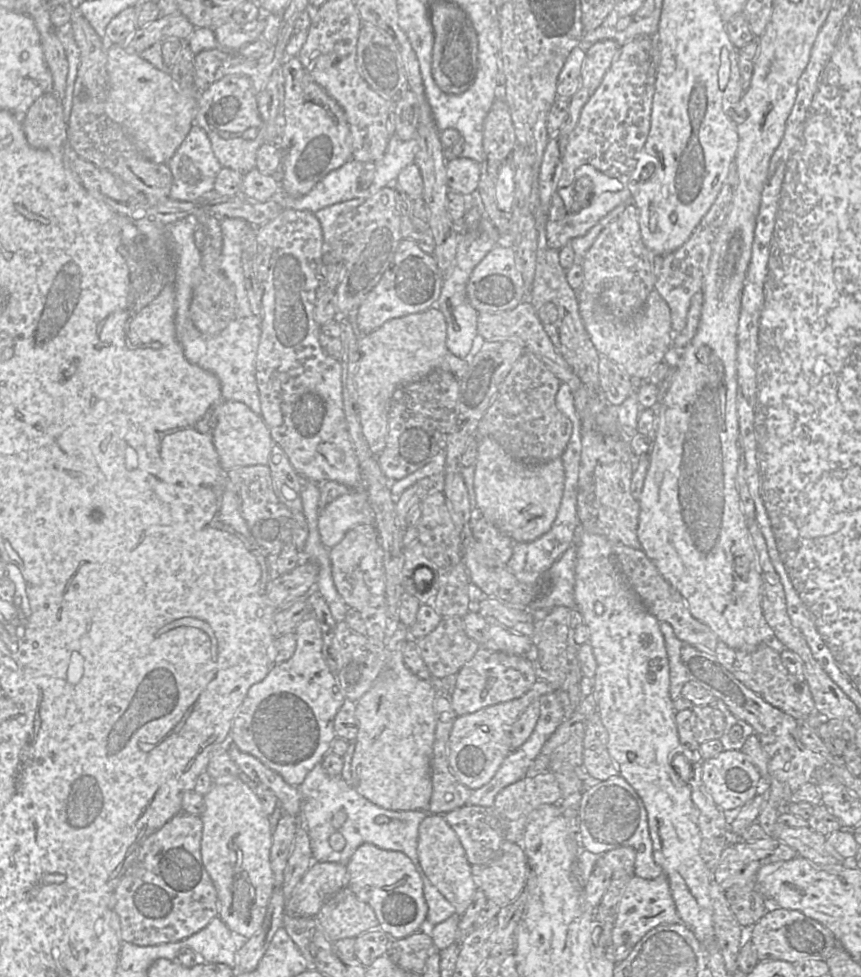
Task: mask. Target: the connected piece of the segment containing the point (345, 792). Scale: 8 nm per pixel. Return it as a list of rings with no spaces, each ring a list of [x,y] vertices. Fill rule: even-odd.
[[[321,764],[315,765],[297,789],[302,797],[298,820],[308,832],[312,857],[315,862],[347,864],[356,849],[365,843],[373,844],[383,850],[402,852],[411,859],[423,881],[423,893],[427,904],[425,925],[433,927],[456,913],[454,906],[429,881],[419,864],[418,831],[421,822],[429,815],[427,811],[396,811],[381,808],[361,796],[341,777],[333,777],[328,774]],[[338,811],[345,812],[346,820],[341,827],[335,828],[332,825],[332,818]],[[334,833],[341,834],[345,839],[345,846],[340,851],[330,846],[329,838]]]

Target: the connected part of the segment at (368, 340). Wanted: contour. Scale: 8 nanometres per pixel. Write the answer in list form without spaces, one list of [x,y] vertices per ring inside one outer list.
[[[435,305],[422,312],[390,319],[359,337],[360,358],[354,378],[356,409],[363,436],[375,456],[386,445],[389,407],[397,388],[418,382],[435,370],[450,372],[457,379],[466,374],[468,362],[454,355],[447,348],[446,340],[446,320]]]

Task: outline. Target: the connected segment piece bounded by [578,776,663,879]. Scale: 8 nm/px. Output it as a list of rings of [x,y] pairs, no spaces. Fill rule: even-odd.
[[[583,776],[585,789],[578,810],[578,832],[581,846],[596,855],[622,846],[635,849],[634,872],[638,877],[655,879],[663,869],[653,858],[653,844],[649,833],[647,811],[634,788],[621,776],[605,781]]]

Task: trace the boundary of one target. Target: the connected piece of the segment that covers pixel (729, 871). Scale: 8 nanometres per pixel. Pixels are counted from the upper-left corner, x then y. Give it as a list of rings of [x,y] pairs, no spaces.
[[[772,836],[754,842],[733,842],[723,850],[713,878],[725,890],[732,886],[756,889],[757,873],[763,866],[798,855],[796,849]]]

